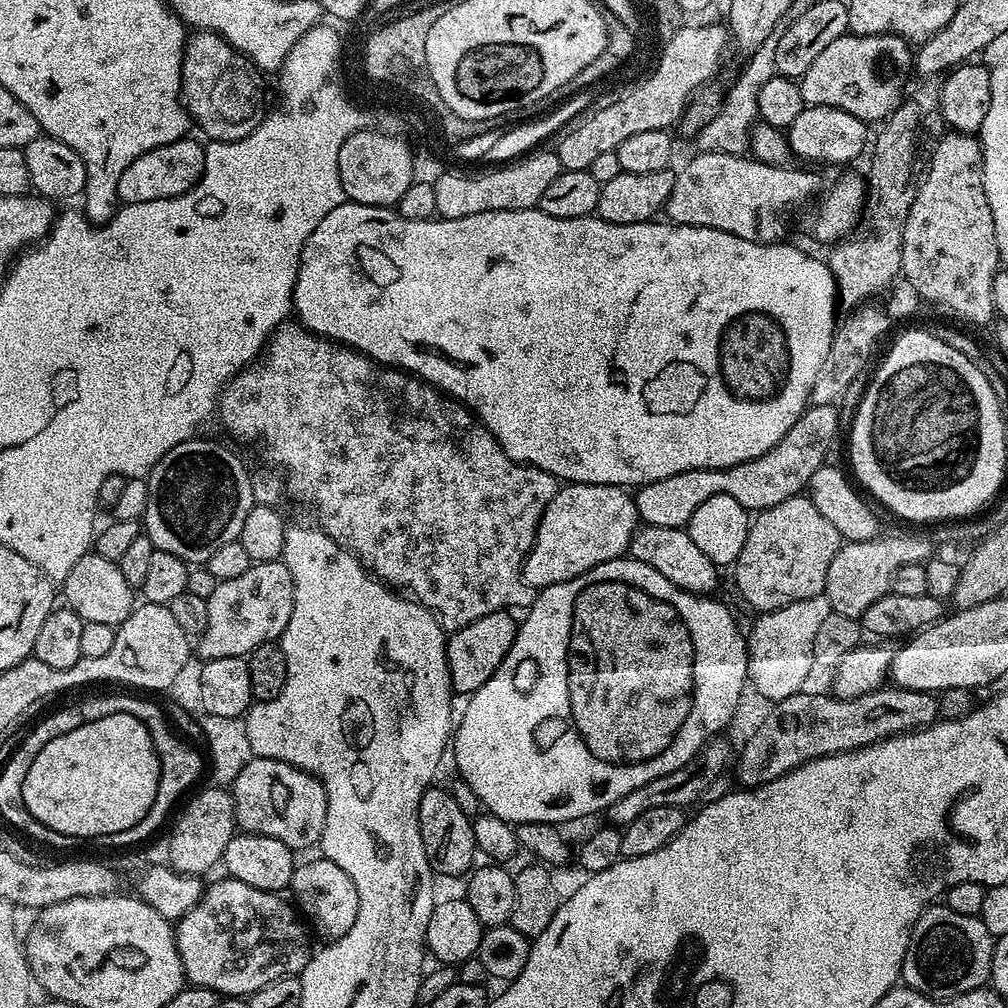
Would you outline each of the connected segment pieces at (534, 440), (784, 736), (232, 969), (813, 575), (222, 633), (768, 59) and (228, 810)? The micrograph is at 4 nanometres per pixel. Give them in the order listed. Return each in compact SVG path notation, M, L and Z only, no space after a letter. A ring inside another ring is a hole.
M341 202L334 210L330 210L330 214L326 214L326 218L322 218L322 222L318 222L314 234L310 234L310 238L306 238L304 249L300 255L296 285L292 291L294 316L309 332L314 332L317 336L327 338L341 346L354 348L357 352L363 352L365 356L369 356L381 366L391 366L397 370L403 370L419 378L423 383L432 385L441 393L451 396L453 400L459 400L469 412L474 414L479 423L490 430L490 434L494 434L494 438L500 443L502 450L509 458L516 460L519 464L530 464L533 468L546 470L551 476L555 476L557 481L569 484L619 484L621 486L632 484L631 486L639 486L658 482L662 478L670 478L674 474L682 474L695 468L733 468L736 464L766 454L766 450L773 448L784 437L786 430L790 430L790 426L794 426L794 422L798 422L798 418L805 408L809 407L814 378L817 377L818 370L821 369L822 362L826 359L833 333L838 327L836 283L831 270L823 259L815 260L814 257L807 256L802 249L795 248L792 244L761 242L757 239L747 240L738 238L734 234L726 234L722 230L699 228L696 224L660 223L611 224L601 220L595 214L582 218L554 218L550 214L541 212L539 207L526 210L506 210L505 212L483 212L453 220L433 218L422 222L410 222L410 218L402 218L392 206Z
M881 686L853 700L839 700L831 694L819 696L796 692L790 698L775 701L771 705L766 722L763 722L754 736L739 749L740 761L736 764L736 776L744 783L741 785L745 789L751 790L762 784L769 784L811 760L833 756L839 752L853 752L856 748L865 748L877 744L880 740L889 740L891 736L902 736L905 732L927 728L929 724L935 724L941 715L940 704L936 700L939 699L931 692L914 692L909 688L895 686Z
M231 878L216 880L212 885L205 887L200 893L200 900L189 910L182 919L175 921L174 931L176 934L176 949L182 958L184 967L184 978L189 985L198 988L209 988L220 993L224 998L247 998L254 990L266 986L266 982L274 982L283 976L299 976L301 970L306 966L306 962L314 951L314 944L308 941L308 932L304 929L305 921L298 915L297 909L291 903L287 904L283 895L266 890L258 890L254 886L246 886L246 882L238 882Z
M807 495L786 498L786 502L778 502L778 506L768 508L759 513L749 523L746 534L746 546L742 546L742 554L738 554L734 565L736 571L736 588L740 596L757 613L772 612L775 608L786 606L790 602L805 600L811 596L819 596L826 586L826 570L830 570L830 562L834 562L834 554L838 554L842 537L838 530L814 506Z
M283 559L271 560L265 564L253 563L252 568L246 570L246 574L240 575L239 578L219 581L207 602L208 625L198 638L199 659L205 661L214 658L247 657L256 647L262 646L263 643L279 641L284 635L286 622L290 622L290 614L294 606L294 578L288 567L284 565Z
M771 36L758 44L751 52L752 56L749 58L746 66L735 80L734 84L729 88L723 102L719 103L716 109L715 115L712 116L710 122L703 125L700 131L696 134L694 142L698 145L697 149L704 152L722 152L722 153L734 153L736 155L743 155L751 145L751 131L755 127L758 114L758 92L762 86L770 80L776 73L776 67L774 66L774 53L777 50L776 37Z
M208 786L204 788L184 808L184 813L176 820L172 828L172 837L168 840L167 863L176 872L187 876L203 877L212 867L224 859L224 851L230 838L236 835L236 811L234 798L227 787Z

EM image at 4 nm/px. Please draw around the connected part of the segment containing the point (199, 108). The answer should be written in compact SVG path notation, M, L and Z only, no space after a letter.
M196 30L187 37L184 45L184 61L180 67L180 100L188 111L191 123L208 135L209 141L234 142L246 138L260 125L266 115L264 92L260 89L261 73L252 61L231 48L216 32Z

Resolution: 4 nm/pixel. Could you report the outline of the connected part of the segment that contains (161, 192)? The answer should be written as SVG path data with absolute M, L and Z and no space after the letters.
M192 139L170 142L134 158L134 162L130 162L126 170L122 170L122 178L118 178L117 201L124 204L154 202L189 192L204 173L204 144Z

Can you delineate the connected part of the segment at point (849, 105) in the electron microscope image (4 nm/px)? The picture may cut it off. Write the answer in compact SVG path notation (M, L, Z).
M890 34L839 36L814 62L798 83L805 105L838 106L865 122L883 121L906 95L904 83L914 68L914 52L909 41Z

